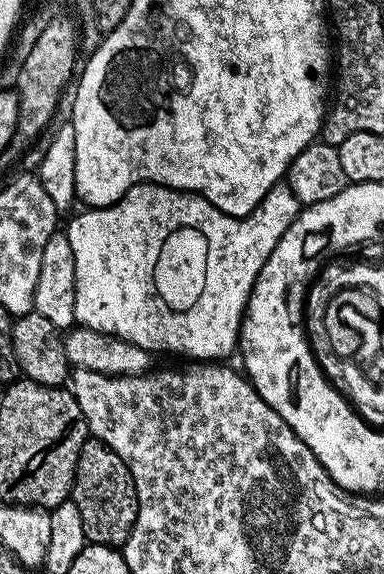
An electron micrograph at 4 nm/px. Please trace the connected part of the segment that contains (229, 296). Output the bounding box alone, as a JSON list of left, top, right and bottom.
[64,183,303,363]

